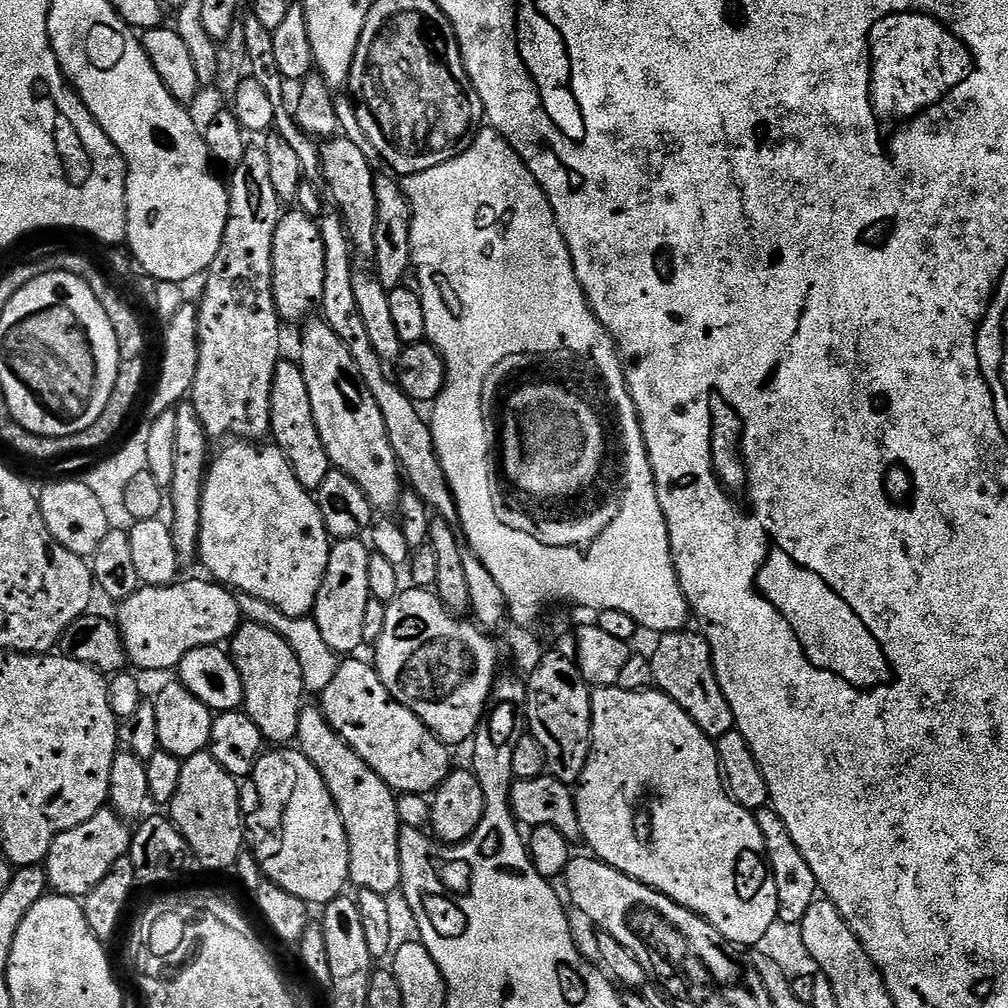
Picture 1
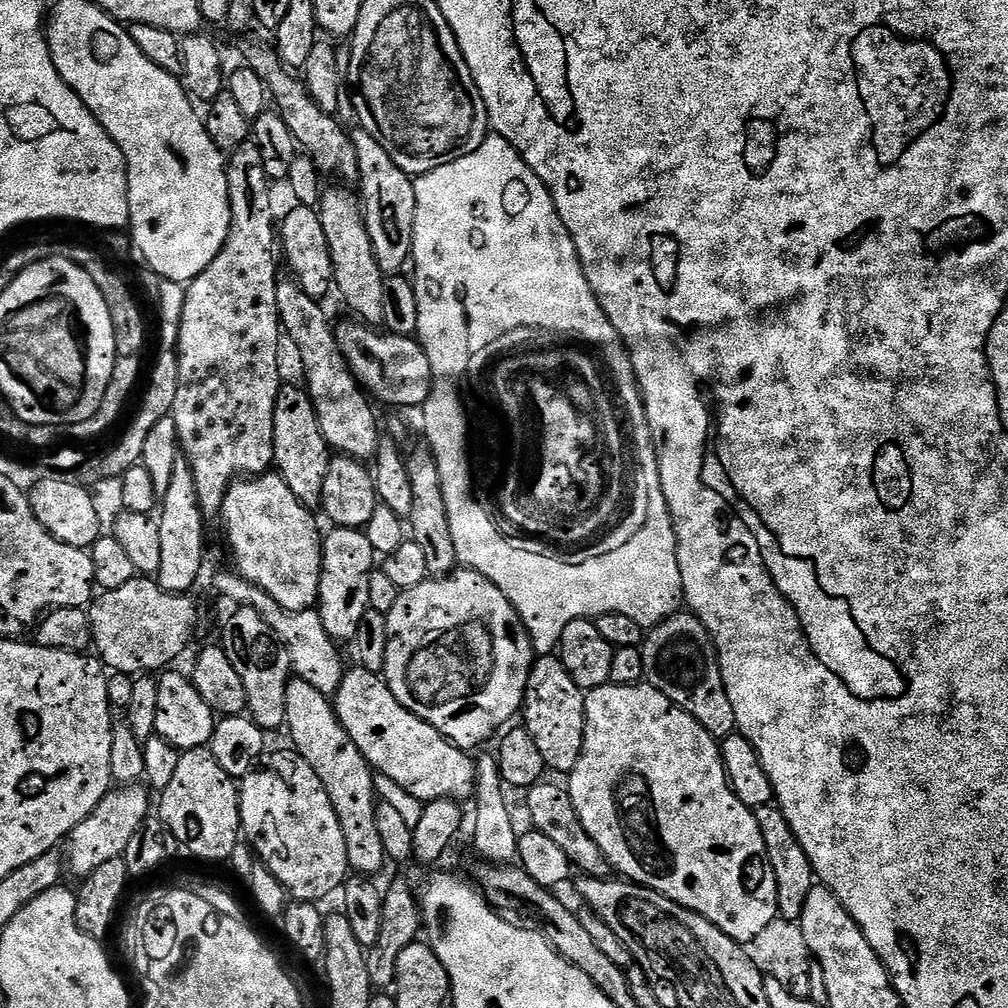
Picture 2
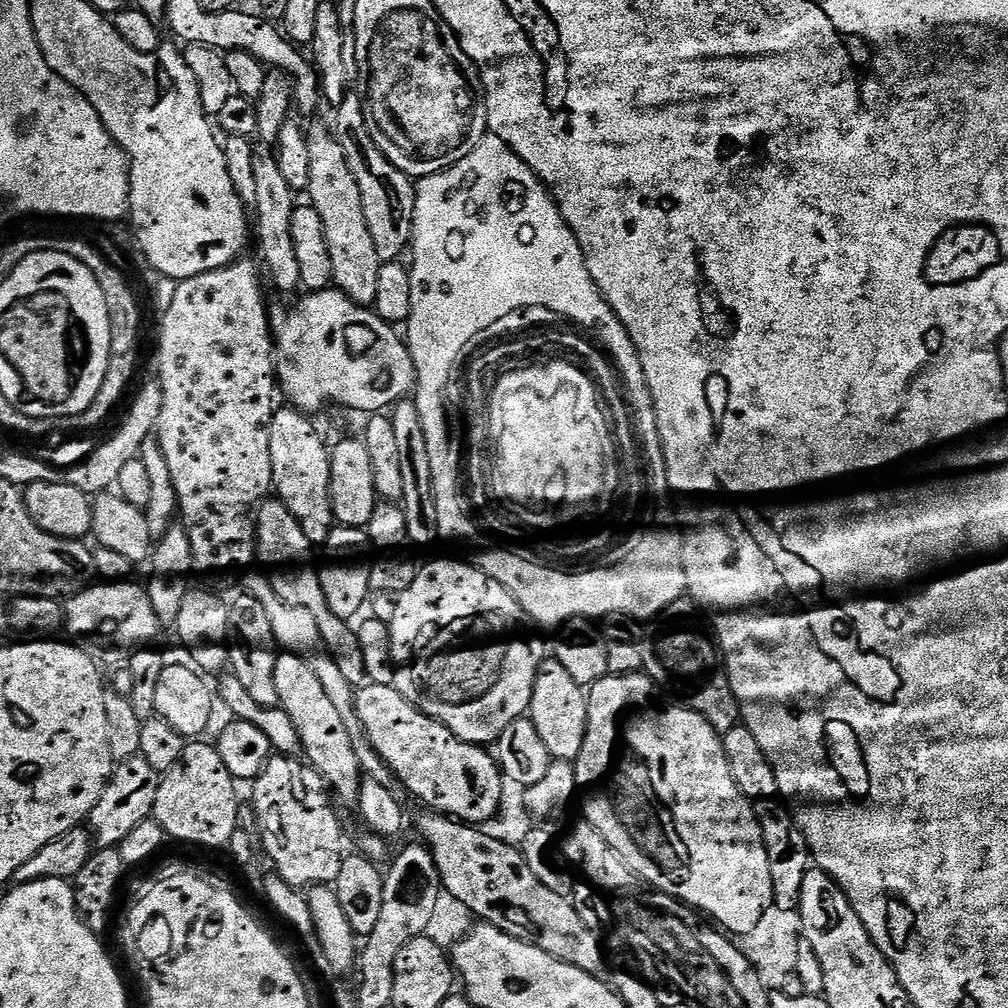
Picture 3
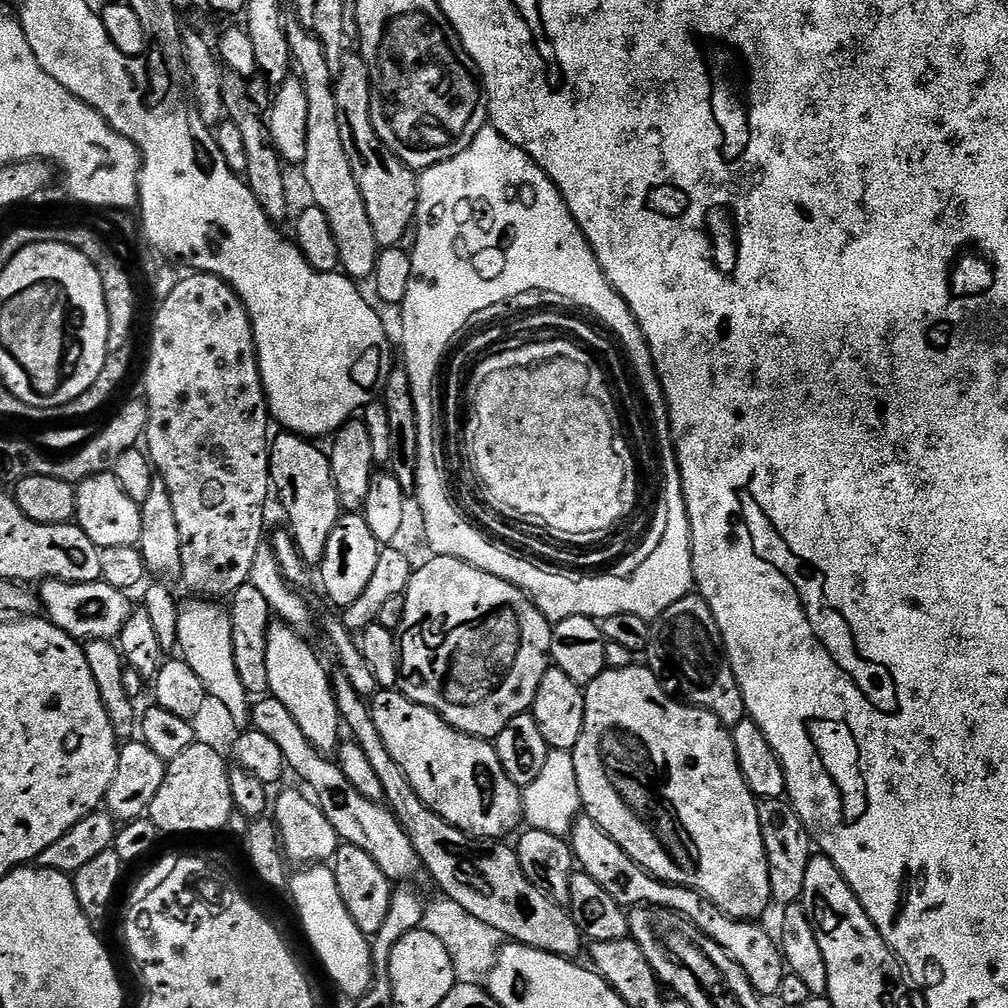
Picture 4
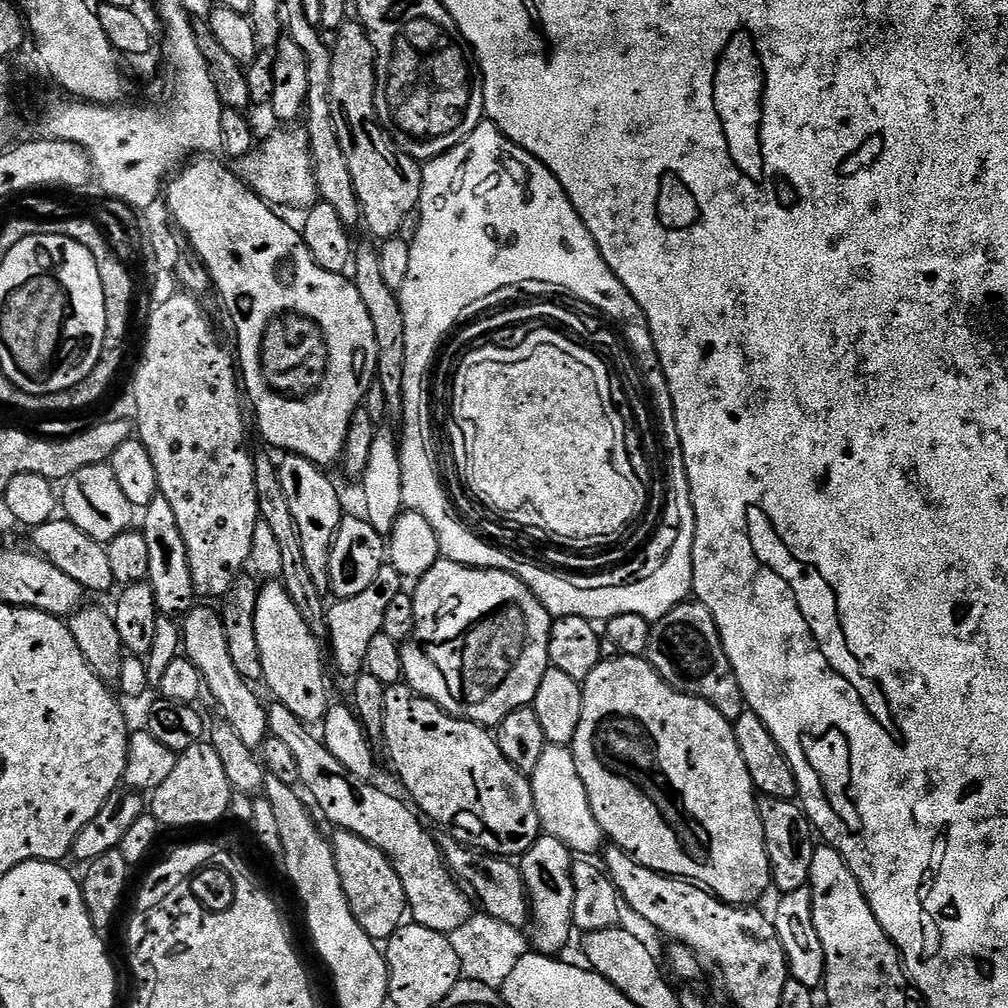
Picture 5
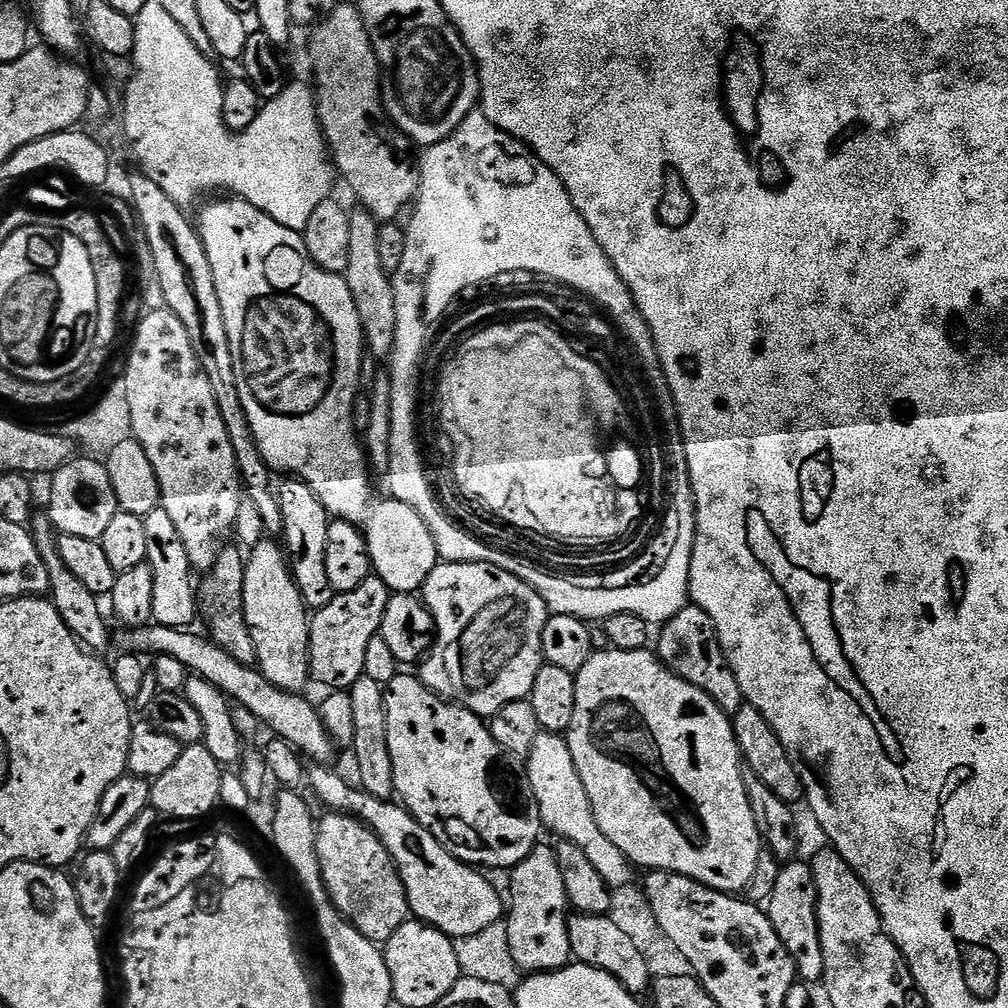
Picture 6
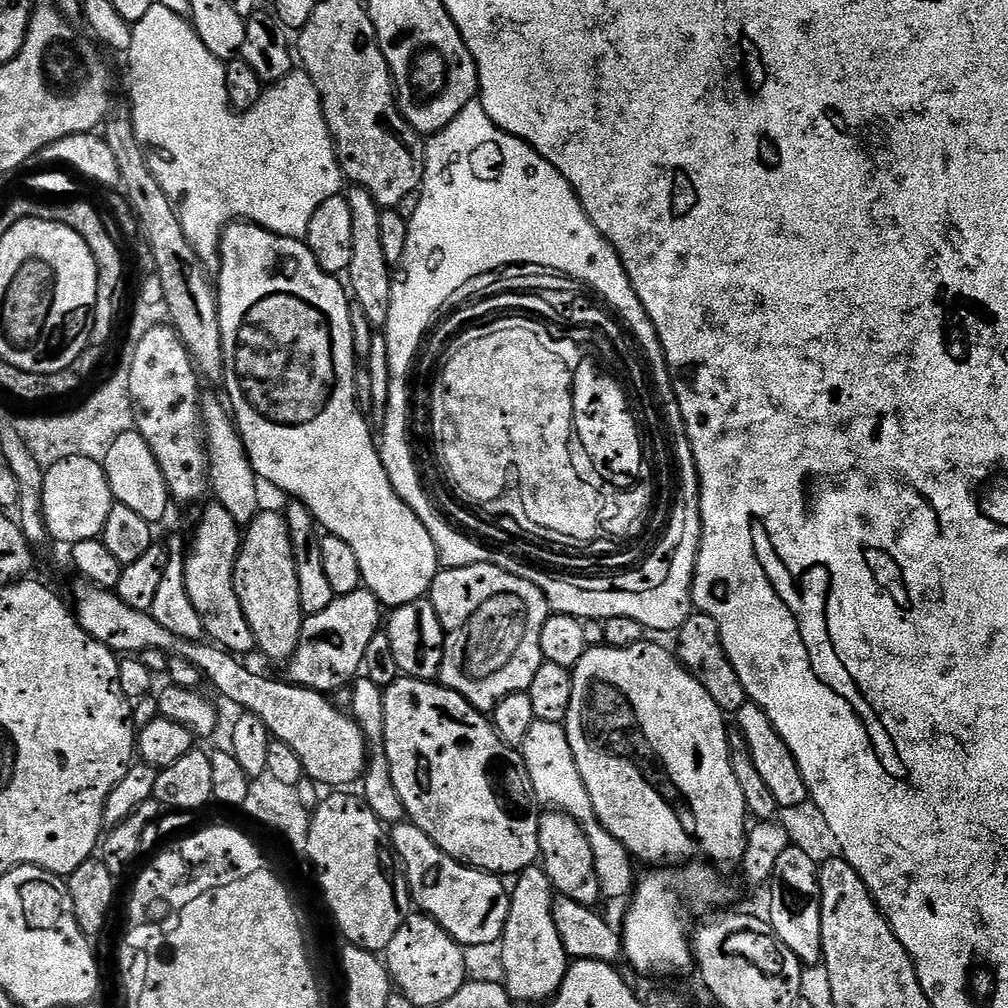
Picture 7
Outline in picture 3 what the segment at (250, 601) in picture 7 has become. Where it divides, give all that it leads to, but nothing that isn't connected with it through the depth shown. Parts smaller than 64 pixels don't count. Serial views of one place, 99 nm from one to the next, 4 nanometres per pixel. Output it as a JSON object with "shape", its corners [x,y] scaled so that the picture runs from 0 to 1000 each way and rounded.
{"shape":[[[282,645],[274,652],[272,681],[276,681],[277,701],[288,708],[288,716],[292,716],[292,724],[296,724],[298,740],[305,757],[313,763],[334,795],[337,793],[341,798],[352,799],[357,792],[359,773],[354,753],[355,738],[347,732],[339,711],[335,709],[335,703],[327,696],[319,677],[315,677],[315,669],[312,669],[301,651]]]}

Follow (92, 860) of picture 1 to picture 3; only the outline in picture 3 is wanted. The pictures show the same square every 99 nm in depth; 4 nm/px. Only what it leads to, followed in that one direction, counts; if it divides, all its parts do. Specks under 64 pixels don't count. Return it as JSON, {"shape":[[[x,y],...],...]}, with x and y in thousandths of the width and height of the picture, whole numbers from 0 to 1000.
{"shape":[[[134,750],[128,754],[118,755],[111,763],[111,771],[107,774],[99,795],[87,809],[85,817],[91,827],[95,841],[113,841],[118,839],[121,831],[137,819],[137,815],[148,813],[153,804],[153,792],[157,792],[157,780],[160,767],[149,760],[142,750]]]}

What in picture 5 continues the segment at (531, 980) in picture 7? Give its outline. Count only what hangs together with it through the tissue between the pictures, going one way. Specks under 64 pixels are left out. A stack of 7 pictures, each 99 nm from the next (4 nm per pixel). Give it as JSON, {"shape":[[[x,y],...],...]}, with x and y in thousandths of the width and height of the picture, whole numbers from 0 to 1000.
{"shape":[[[537,827],[532,834],[515,850],[514,860],[520,879],[524,882],[526,894],[526,937],[537,948],[551,949],[563,937],[569,926],[567,904],[569,903],[569,875],[567,855],[569,846],[554,831]]]}

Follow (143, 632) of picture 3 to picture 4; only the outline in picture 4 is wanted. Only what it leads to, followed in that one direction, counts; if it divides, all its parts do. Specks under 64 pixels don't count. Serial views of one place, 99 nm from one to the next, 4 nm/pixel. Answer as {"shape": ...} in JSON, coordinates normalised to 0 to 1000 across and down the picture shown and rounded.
{"shape":[[[100,574],[84,579],[70,579],[64,575],[46,575],[39,580],[38,590],[47,614],[51,615],[54,621],[58,621],[76,637],[86,637],[88,635],[114,636],[133,604],[133,599],[127,596],[129,594],[128,588],[118,587],[113,581],[104,579]]]}

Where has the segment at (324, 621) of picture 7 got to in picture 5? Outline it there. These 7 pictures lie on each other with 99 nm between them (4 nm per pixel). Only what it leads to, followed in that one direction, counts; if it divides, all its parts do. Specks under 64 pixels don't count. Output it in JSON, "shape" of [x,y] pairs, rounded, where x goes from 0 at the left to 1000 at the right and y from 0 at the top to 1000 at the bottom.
{"shape":[[[382,558],[379,565],[375,565],[375,573],[359,589],[351,589],[351,593],[334,594],[333,600],[324,604],[325,634],[329,639],[329,651],[333,654],[333,663],[341,671],[352,673],[362,666],[363,645],[368,635],[381,625],[383,601],[391,594],[391,589],[399,586],[397,566],[388,558]]]}

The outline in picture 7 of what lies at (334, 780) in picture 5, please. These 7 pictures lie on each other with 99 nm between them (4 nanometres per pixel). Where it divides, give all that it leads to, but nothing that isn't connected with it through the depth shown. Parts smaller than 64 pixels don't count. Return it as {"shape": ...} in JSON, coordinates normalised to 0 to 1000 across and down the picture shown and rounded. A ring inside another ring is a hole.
{"shape":[[[398,815],[388,822],[389,843],[405,872],[410,898],[428,909],[457,938],[477,938],[495,934],[506,907],[506,885],[495,868],[465,861],[442,848],[414,817]],[[500,877],[501,881],[500,881]]]}

